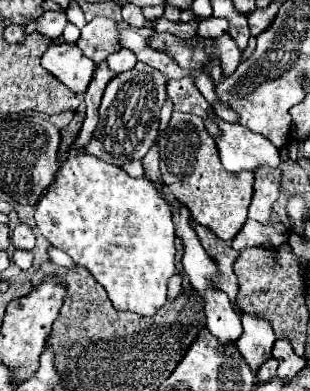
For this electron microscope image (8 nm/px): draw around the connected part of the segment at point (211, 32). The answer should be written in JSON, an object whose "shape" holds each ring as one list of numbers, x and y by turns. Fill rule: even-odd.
{"shape":[[209,17,209,19,201,19,199,21,199,37,203,39,215,39,227,33,227,21,225,19,217,19,217,17]]}

